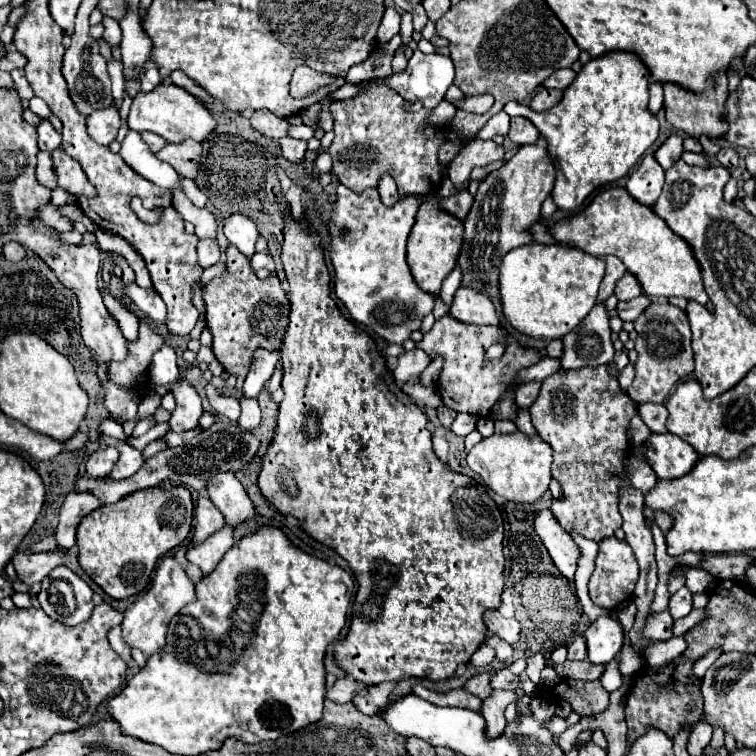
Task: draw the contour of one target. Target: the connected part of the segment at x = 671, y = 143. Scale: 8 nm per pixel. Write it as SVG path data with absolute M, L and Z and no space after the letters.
M670 136L670 138L654 152L658 164L660 164L664 170L668 170L668 168L680 158L680 154L682 154L682 138L680 138L680 136Z

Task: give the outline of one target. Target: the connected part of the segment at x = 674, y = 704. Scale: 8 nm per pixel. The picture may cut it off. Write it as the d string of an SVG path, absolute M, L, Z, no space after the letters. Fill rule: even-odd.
M674 660L660 672L648 670L648 674L640 674L638 686L642 686L642 690L630 690L626 698L628 744L642 736L648 726L656 726L672 738L680 728L692 728L692 724L700 720L702 716L700 680L692 674L690 660Z

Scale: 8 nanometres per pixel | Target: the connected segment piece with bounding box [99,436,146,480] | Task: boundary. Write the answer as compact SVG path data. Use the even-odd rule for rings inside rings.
M101 436L99 441L105 443L106 446L116 446L120 450L120 460L118 460L116 468L112 470L110 478L116 478L116 480L118 478L128 478L128 476L132 476L146 462L144 456L142 456L142 450L138 450L138 448L126 444L122 440L114 440L114 438L108 438L108 436Z

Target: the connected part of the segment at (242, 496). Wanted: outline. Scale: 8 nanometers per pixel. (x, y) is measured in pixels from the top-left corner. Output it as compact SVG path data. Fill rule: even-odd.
M234 472L216 474L216 478L208 480L206 492L208 498L214 502L214 506L224 514L226 524L236 528L238 522L254 516L252 500L248 498L244 486L234 476Z

